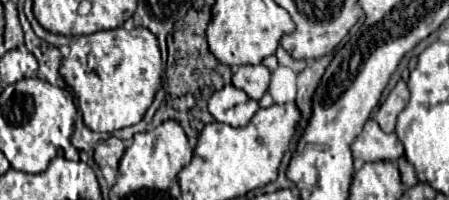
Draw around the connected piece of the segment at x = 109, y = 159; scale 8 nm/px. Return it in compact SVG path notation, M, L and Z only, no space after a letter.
M110 136L106 140L102 140L100 146L96 146L96 152L94 152L94 160L96 164L102 168L102 166L112 166L112 168L118 168L118 162L124 154L126 146L120 138L116 136Z

